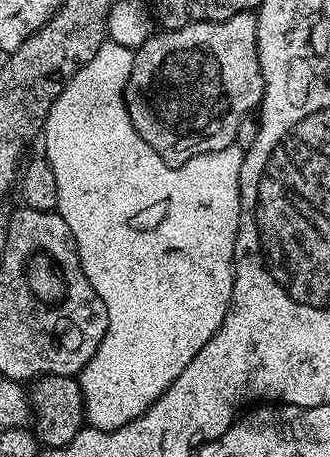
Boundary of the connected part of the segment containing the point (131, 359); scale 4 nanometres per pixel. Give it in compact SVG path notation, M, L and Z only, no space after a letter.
M110 41L103 43L101 49L97 49L97 54L93 56L93 61L89 61L89 65L81 68L71 78L69 85L65 85L61 97L53 101L47 114L47 124L41 132L44 151L42 154L53 169L53 177L57 177L58 213L73 233L81 269L85 277L89 277L89 285L93 285L97 297L101 297L109 317L107 332L97 353L93 353L91 360L84 365L77 376L83 394L83 413L86 422L102 431L116 431L128 427L134 419L140 419L151 408L151 404L167 392L171 382L186 369L189 361L193 361L193 357L201 353L201 349L215 336L217 329L221 329L221 321L225 321L231 304L235 280L235 242L239 240L239 182L244 148L232 145L224 151L198 155L188 163L178 165L172 165L162 159L143 140L141 133L135 130L135 123L127 112L127 82L129 73L133 69L134 56L134 50L125 45L117 45Z

